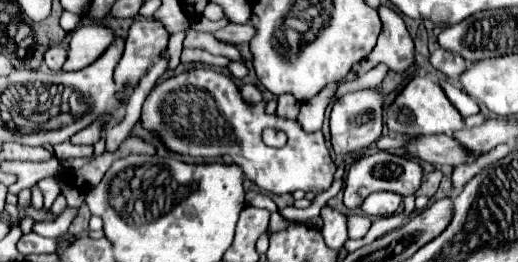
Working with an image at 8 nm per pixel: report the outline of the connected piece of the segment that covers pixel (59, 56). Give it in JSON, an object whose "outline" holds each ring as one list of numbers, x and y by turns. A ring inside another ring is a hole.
{"outline":[[51,46,47,50,47,54,45,54,45,64,49,66,49,70,59,72,63,62,65,62,65,58,67,58,67,50,63,46]]}

